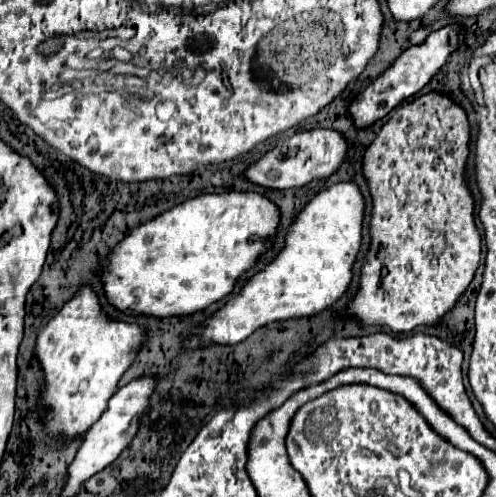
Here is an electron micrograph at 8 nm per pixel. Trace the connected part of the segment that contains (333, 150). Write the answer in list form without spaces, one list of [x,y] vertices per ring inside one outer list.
[[[316,128],[316,130],[306,130],[306,132],[296,132],[292,138],[264,154],[256,164],[252,164],[246,170],[246,178],[252,180],[254,184],[266,186],[266,188],[300,188],[312,180],[328,178],[332,176],[340,164],[348,156],[348,140],[342,132],[338,130],[326,130],[326,128]]]

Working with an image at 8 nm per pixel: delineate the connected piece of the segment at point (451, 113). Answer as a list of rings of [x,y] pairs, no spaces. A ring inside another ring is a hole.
[[[426,92],[398,108],[368,146],[364,176],[374,200],[370,224],[372,250],[362,268],[360,290],[348,308],[362,324],[380,324],[394,332],[410,332],[420,324],[436,324],[472,282],[480,262],[480,234],[474,224],[474,196],[466,176],[468,150],[468,114],[444,92]]]

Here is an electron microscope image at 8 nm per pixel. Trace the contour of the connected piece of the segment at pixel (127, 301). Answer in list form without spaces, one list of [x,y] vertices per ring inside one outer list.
[[[222,192],[200,194],[186,200],[172,210],[156,216],[154,220],[134,228],[106,258],[102,270],[104,292],[108,302],[118,310],[130,314],[148,314],[158,318],[188,316],[208,308],[210,304],[226,298],[236,280],[256,266],[262,254],[266,254],[264,242],[278,234],[280,208],[262,194],[256,192]]]

